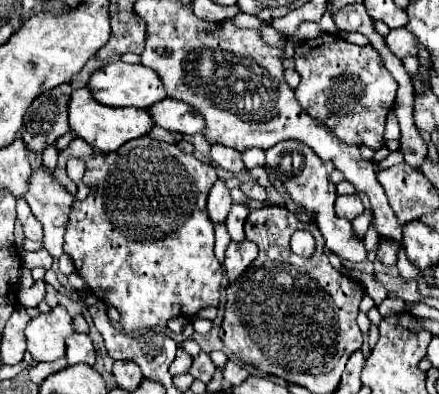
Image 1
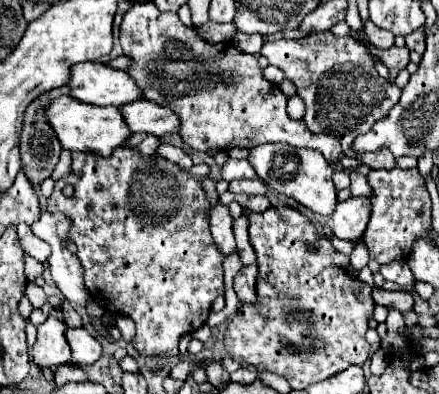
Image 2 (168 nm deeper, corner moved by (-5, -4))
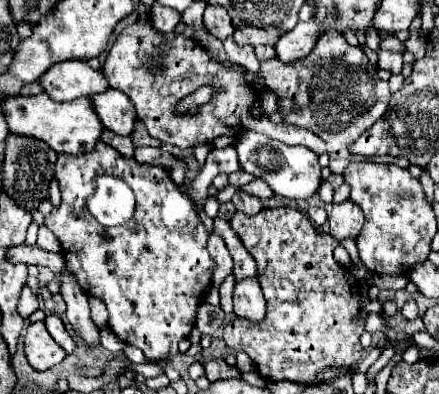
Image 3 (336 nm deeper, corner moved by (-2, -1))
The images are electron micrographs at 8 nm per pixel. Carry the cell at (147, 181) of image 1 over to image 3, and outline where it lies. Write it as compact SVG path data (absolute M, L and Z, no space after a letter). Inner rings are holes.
M98 141L96 147L84 155L58 155L54 177L62 193L62 205L46 217L44 225L58 237L66 257L66 267L76 275L78 285L86 293L106 303L110 313L108 329L114 331L120 341L138 347L148 361L160 361L166 355L176 355L178 343L186 339L194 327L198 303L202 301L202 293L206 293L210 287L214 269L214 261L206 249L208 233L194 209L192 199L180 191L180 187L162 167L140 165L136 159L122 157L116 149L102 141ZM98 175L116 175L134 189L136 213L126 225L104 227L86 209L80 189L84 187L84 179Z

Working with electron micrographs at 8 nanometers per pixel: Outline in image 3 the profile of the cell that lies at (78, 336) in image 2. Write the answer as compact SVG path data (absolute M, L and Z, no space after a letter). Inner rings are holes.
M46 315L44 325L46 325L48 333L52 335L52 339L54 339L66 353L72 353L72 351L74 351L74 341L72 341L72 337L68 335L68 331L66 331L66 327L64 327L64 323L62 323L62 319L60 319L58 315Z

